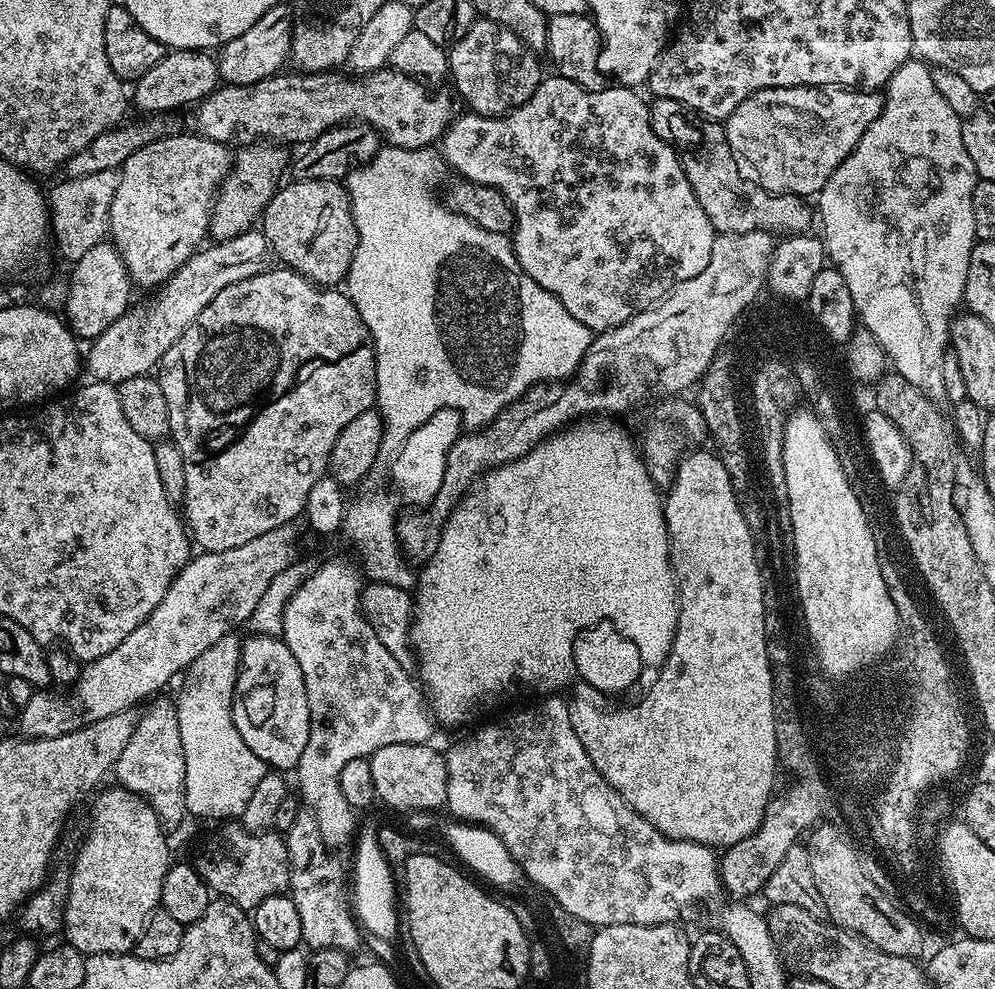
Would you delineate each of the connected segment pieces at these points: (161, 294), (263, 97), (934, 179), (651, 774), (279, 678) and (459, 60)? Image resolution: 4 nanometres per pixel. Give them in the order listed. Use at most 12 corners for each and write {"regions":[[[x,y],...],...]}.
{"regions":[[[263,231],[201,247],[86,352],[89,377],[149,375],[218,294],[269,267]],[[388,66],[217,86],[195,131],[304,146],[357,120],[427,148],[451,95]],[[909,58],[818,194],[827,259],[940,406],[976,167]],[[715,451],[674,473],[680,636],[646,703],[568,700],[672,840],[742,842],[770,786],[760,580]],[[280,636],[240,646],[232,721],[272,770],[310,738],[298,658]],[[477,18],[448,52],[455,95],[478,116],[522,106],[537,57]]]}

